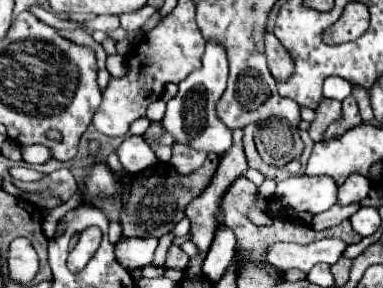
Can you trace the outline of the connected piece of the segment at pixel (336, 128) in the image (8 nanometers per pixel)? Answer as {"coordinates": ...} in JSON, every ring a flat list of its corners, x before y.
{"coordinates":[[348,96,346,100,342,100,342,118,338,122,334,122,326,134,324,134,324,140,330,140,330,138,336,138,336,136,342,136,350,126,354,124,362,124,362,118,360,118,360,112,358,112,358,104,356,104,356,98,354,96]]}

